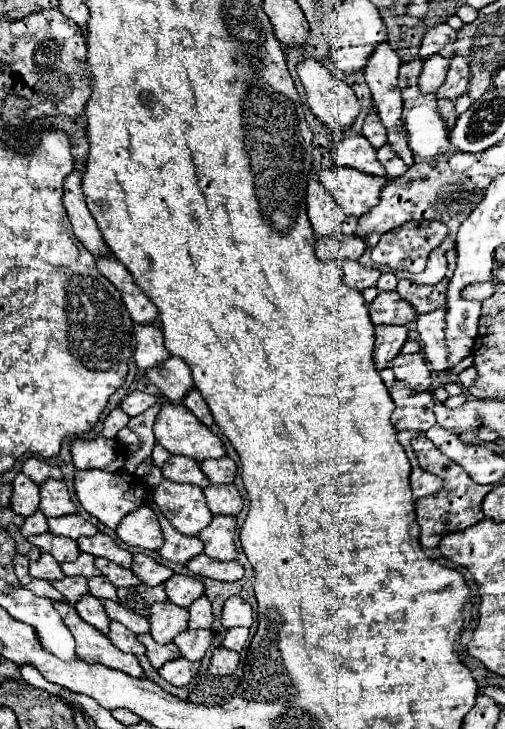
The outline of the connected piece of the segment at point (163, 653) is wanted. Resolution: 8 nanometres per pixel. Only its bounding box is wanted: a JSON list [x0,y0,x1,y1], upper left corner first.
[137,634,181,670]

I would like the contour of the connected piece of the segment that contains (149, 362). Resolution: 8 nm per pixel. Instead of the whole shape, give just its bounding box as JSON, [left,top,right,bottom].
[135,322,171,370]

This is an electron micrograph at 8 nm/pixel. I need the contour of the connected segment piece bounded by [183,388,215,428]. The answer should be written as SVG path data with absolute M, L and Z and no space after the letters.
M197 388L189 390L189 394L183 398L183 404L185 404L205 426L209 426L209 428L213 426L213 428L215 428L213 416L211 416L211 412L209 412L209 408L207 408L207 404L205 404L205 400L201 398L201 394L199 394Z

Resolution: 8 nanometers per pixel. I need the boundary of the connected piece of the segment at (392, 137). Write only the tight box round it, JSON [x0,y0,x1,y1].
[363,42,413,166]

